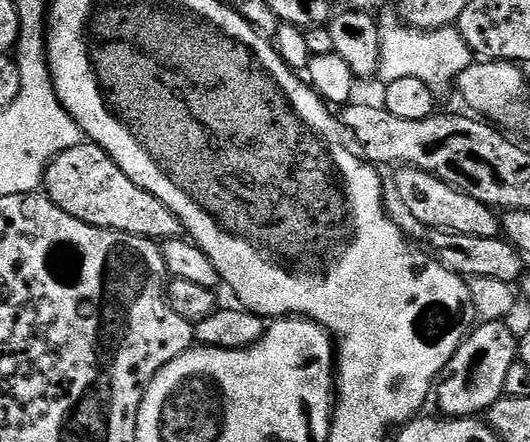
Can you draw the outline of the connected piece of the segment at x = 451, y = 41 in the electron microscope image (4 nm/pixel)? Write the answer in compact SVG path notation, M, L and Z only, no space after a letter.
M383 23L380 28L382 45L377 74L379 81L391 84L396 82L396 78L420 78L420 82L431 86L453 85L458 75L472 63L470 47L464 42L457 27L421 32L415 28L394 24Z

